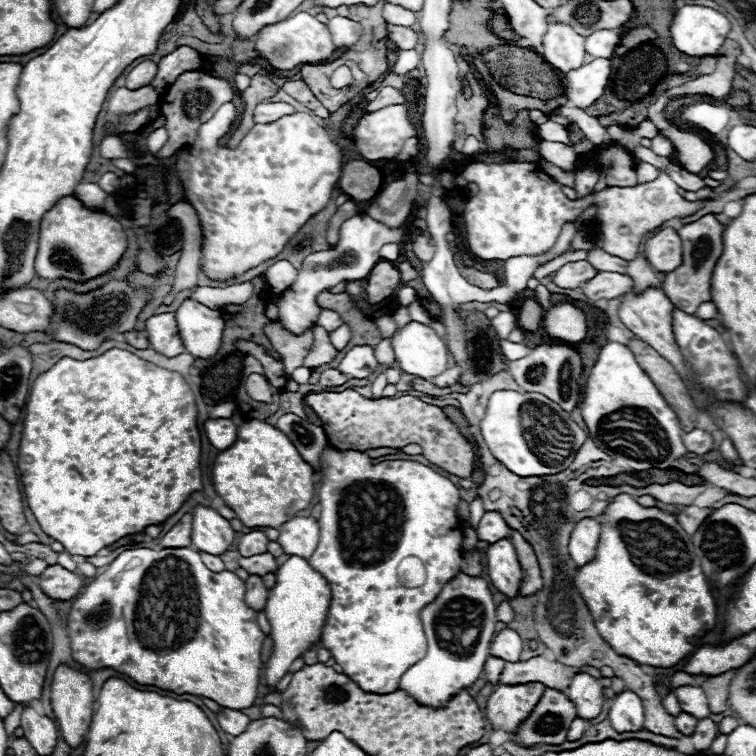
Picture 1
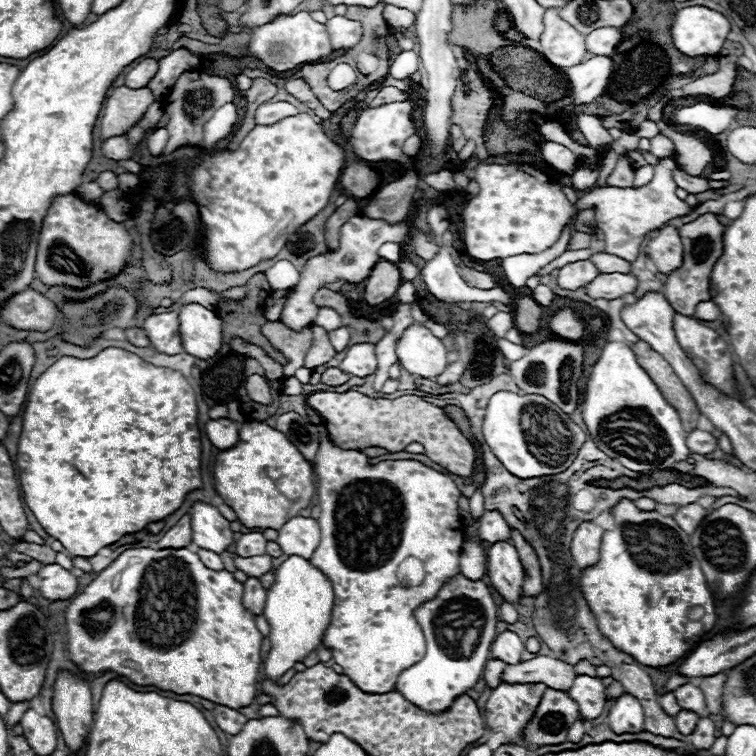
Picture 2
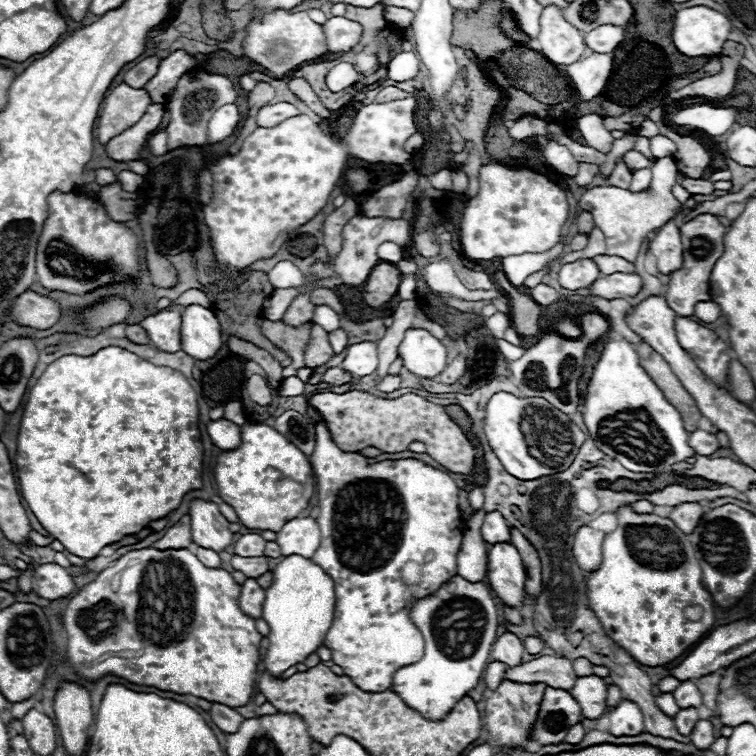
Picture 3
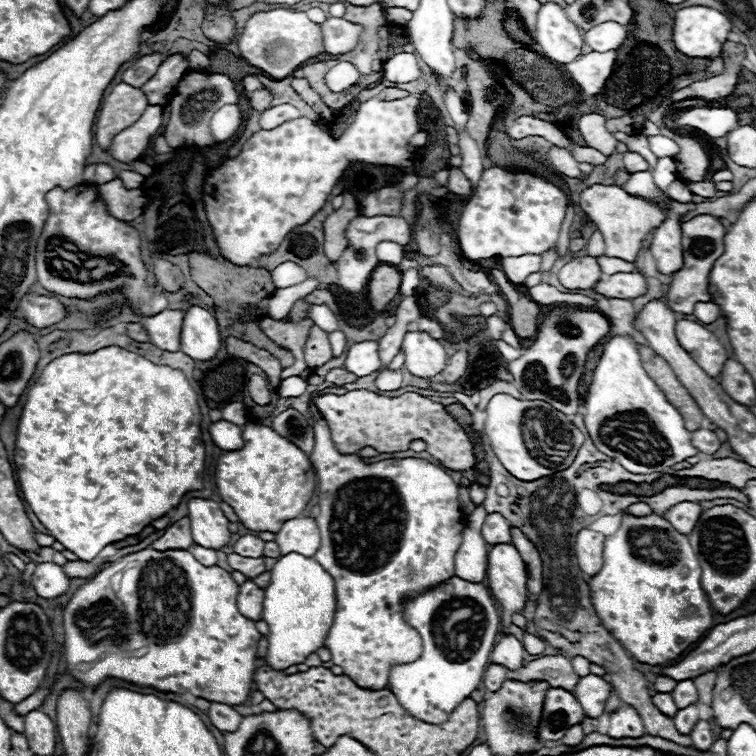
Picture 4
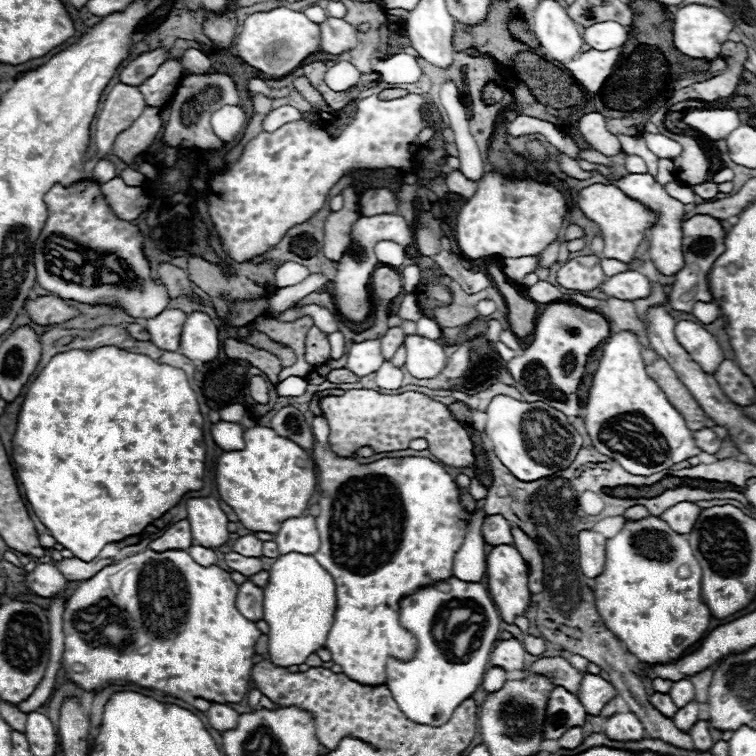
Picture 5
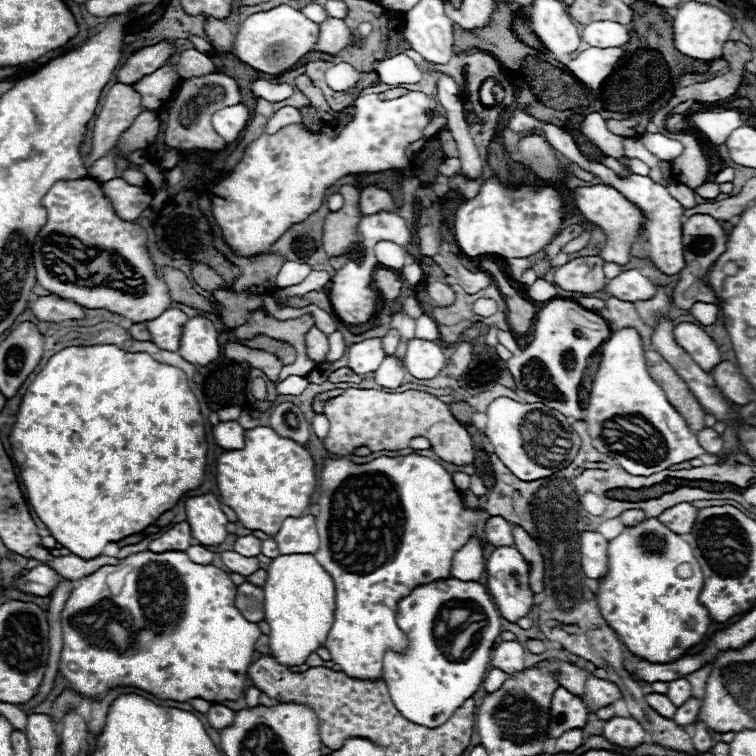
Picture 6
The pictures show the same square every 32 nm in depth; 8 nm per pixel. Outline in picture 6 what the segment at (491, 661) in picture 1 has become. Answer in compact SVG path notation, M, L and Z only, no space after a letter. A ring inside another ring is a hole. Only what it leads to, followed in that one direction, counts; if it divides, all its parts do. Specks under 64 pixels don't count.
M492 668L492 670L488 670L488 672L486 672L482 686L484 686L488 692L498 690L498 688L504 684L504 678L508 678L508 674L504 674L504 672L502 672L502 670L498 670L498 668Z

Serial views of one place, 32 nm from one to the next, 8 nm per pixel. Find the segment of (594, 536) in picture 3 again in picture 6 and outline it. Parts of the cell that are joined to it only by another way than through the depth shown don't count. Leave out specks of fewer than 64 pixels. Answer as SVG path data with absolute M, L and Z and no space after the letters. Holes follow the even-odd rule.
M584 532L580 536L580 564L588 578L600 580L608 574L608 540L598 532Z

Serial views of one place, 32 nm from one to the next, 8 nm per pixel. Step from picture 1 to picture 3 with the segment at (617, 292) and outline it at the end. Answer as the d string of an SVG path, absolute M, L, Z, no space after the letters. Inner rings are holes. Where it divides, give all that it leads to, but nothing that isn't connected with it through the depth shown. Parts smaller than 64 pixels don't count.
M616 272L616 274L610 274L610 276L598 278L590 286L590 290L592 290L594 296L602 296L606 300L636 296L642 290L642 278L638 274Z

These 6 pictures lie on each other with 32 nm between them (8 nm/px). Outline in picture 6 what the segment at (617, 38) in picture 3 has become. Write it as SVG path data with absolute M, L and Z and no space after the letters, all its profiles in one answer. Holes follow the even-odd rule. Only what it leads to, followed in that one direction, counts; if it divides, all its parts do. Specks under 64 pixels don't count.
M600 20L600 22L582 26L580 38L590 46L600 46L600 48L622 46L630 38L630 27L612 22L612 20Z

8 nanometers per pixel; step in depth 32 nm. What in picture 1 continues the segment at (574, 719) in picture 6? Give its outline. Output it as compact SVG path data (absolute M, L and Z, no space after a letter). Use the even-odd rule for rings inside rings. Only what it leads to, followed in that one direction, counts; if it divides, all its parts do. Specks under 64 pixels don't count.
M546 688L540 702L532 710L532 714L528 716L528 722L524 722L524 726L520 726L514 742L524 744L526 748L534 746L534 744L562 744L562 742L566 742L566 732L576 716L578 716L576 704L564 692L554 690L554 688Z

